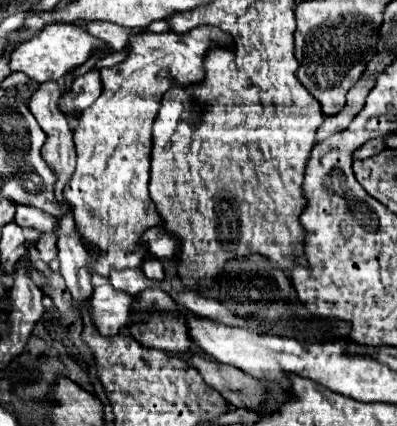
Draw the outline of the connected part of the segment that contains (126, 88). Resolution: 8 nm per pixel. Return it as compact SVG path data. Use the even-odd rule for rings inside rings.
M199 26L193 28L187 34L177 32L165 32L165 34L153 34L153 32L137 32L129 38L129 58L109 70L101 70L101 96L89 106L89 110L81 112L77 118L77 126L73 130L75 150L77 150L77 168L67 182L63 194L69 204L73 204L73 216L77 224L77 232L87 240L101 248L101 254L89 252L93 272L101 276L109 276L111 268L125 270L125 268L139 268L143 264L145 248L139 246L139 238L153 226L161 222L161 216L157 214L155 202L149 196L149 170L151 170L151 126L157 118L157 110L161 104L161 98L169 90L171 76L185 76L185 84L193 86L193 82L199 82L205 76L203 70L203 58L209 52L209 46L229 46L229 34L221 34L215 26Z

